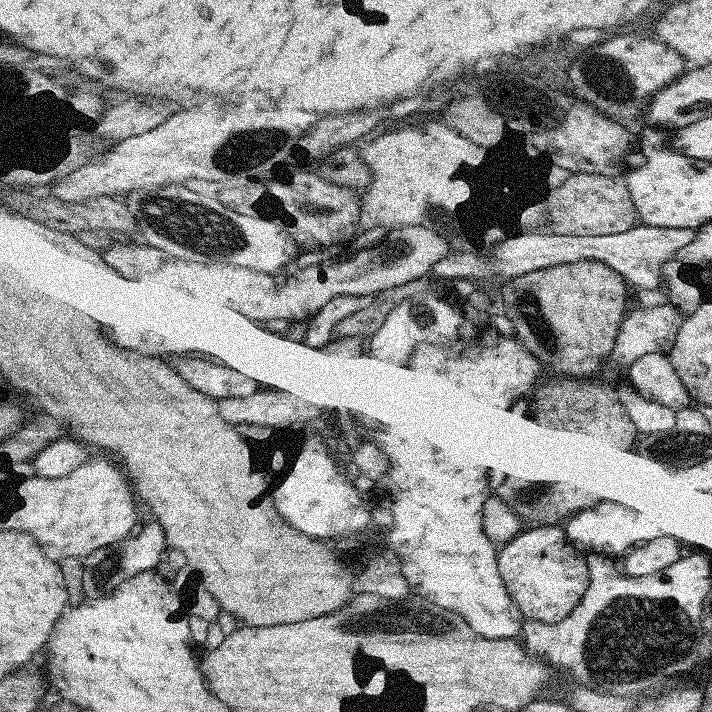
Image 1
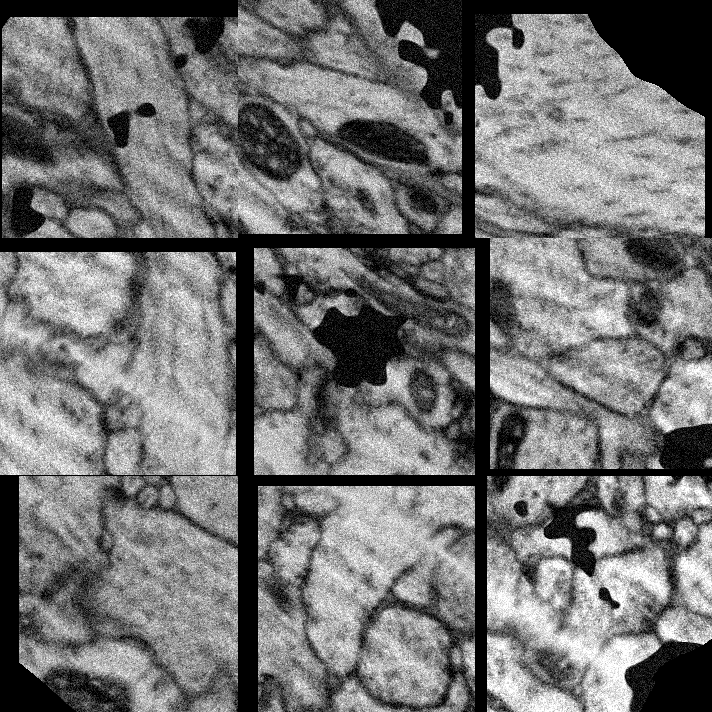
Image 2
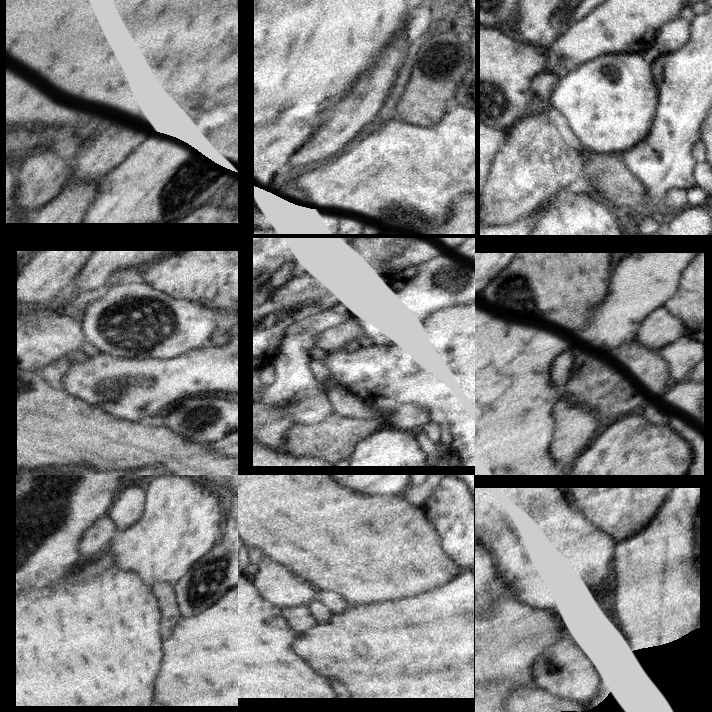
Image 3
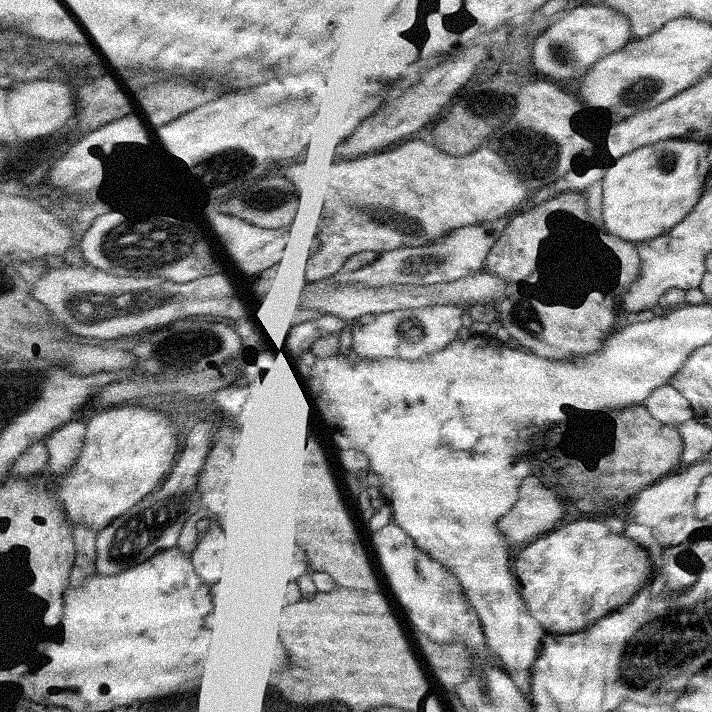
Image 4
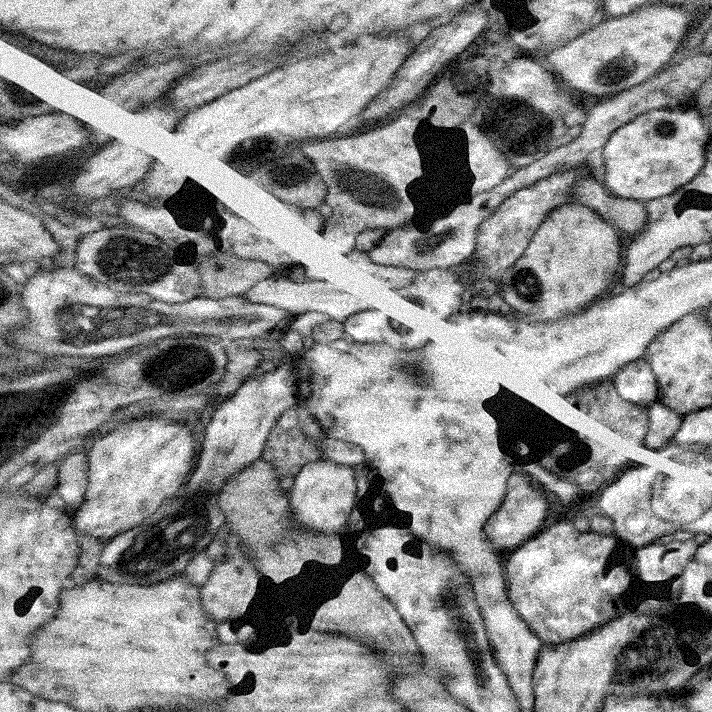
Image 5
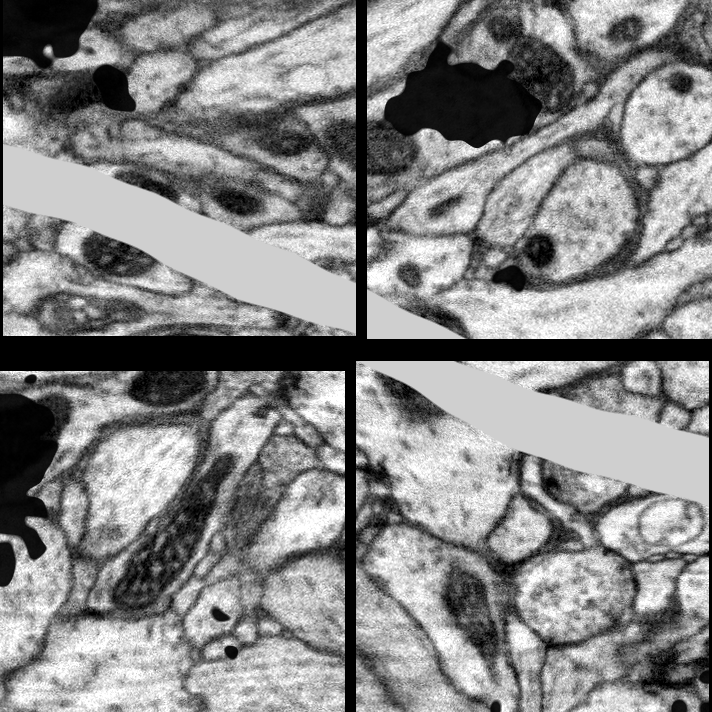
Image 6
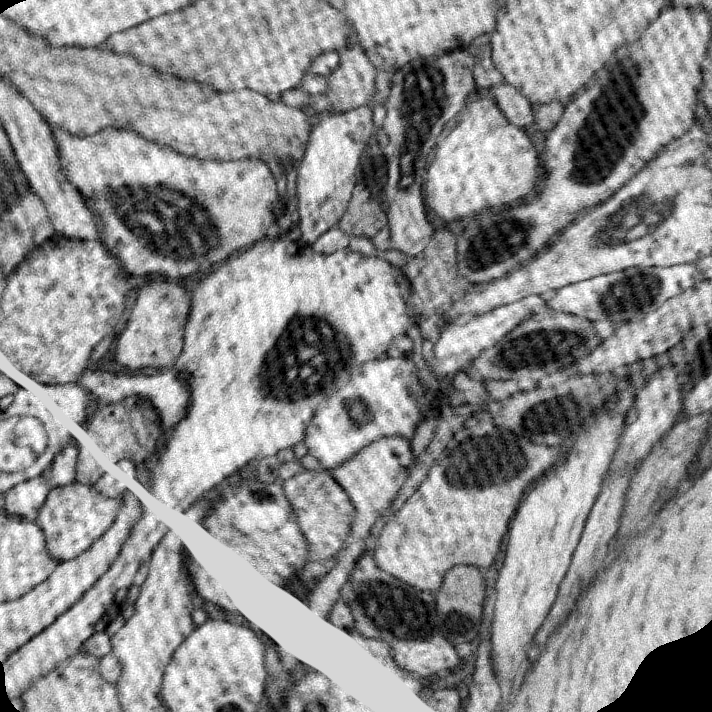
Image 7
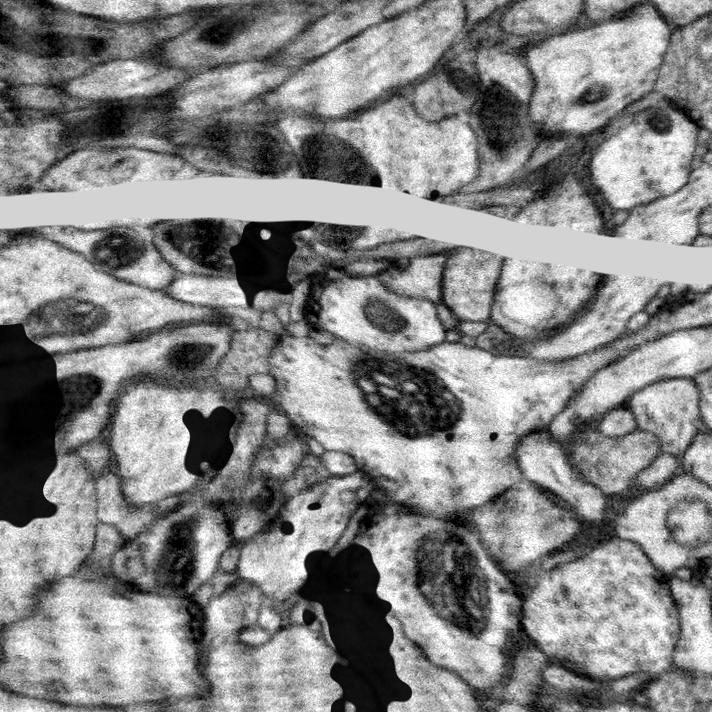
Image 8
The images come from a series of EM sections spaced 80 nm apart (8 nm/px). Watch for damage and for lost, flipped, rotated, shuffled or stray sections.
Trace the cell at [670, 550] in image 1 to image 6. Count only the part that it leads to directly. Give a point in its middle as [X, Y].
[656, 578]

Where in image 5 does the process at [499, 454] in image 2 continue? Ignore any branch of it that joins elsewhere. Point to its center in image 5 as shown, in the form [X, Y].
[568, 266]

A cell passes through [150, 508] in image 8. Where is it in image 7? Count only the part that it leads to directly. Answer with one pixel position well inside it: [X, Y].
[518, 112]

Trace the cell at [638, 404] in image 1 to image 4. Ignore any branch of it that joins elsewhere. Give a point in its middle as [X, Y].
[698, 438]

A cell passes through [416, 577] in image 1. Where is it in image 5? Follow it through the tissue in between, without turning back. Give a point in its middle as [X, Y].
[441, 428]

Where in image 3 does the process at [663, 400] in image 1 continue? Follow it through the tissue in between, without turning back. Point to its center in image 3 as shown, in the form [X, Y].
[658, 330]

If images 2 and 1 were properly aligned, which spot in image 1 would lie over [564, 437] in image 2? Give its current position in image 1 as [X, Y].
[580, 274]

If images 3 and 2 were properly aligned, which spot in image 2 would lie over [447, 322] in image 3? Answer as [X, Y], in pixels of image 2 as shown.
[395, 412]

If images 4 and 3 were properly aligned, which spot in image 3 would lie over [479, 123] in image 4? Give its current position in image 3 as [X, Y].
[434, 80]

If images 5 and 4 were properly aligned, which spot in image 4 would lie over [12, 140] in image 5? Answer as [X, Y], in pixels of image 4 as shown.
[18, 109]

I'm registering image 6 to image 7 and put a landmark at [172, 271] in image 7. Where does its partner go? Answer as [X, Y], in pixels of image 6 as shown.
[485, 561]

